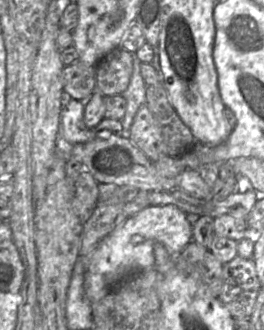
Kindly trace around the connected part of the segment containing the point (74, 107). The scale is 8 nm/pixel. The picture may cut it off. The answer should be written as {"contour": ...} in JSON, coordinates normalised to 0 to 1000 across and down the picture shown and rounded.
{"contour":[[[265,297],[242,300],[231,339],[223,418],[250,442],[314,433],[364,418],[348,388],[318,373],[318,309]]]}

